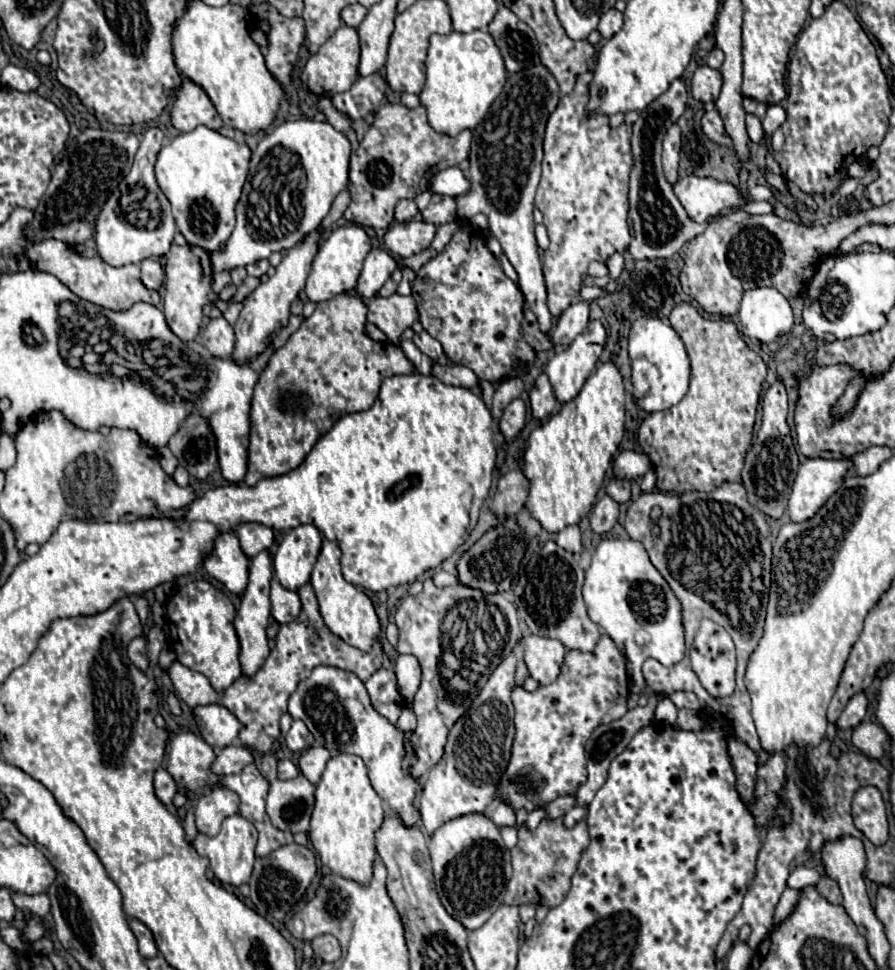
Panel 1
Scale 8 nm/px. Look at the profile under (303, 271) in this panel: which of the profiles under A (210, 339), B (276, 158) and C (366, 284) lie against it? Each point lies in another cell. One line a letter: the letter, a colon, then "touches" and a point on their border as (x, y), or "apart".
A: touches (235, 341)
B: touches (302, 239)
C: apart

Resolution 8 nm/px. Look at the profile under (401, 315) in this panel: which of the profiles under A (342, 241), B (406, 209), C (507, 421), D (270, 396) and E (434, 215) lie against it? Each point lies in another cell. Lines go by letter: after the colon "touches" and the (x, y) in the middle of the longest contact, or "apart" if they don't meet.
A: apart
B: apart
C: apart
D: touches (366, 312)
E: apart

